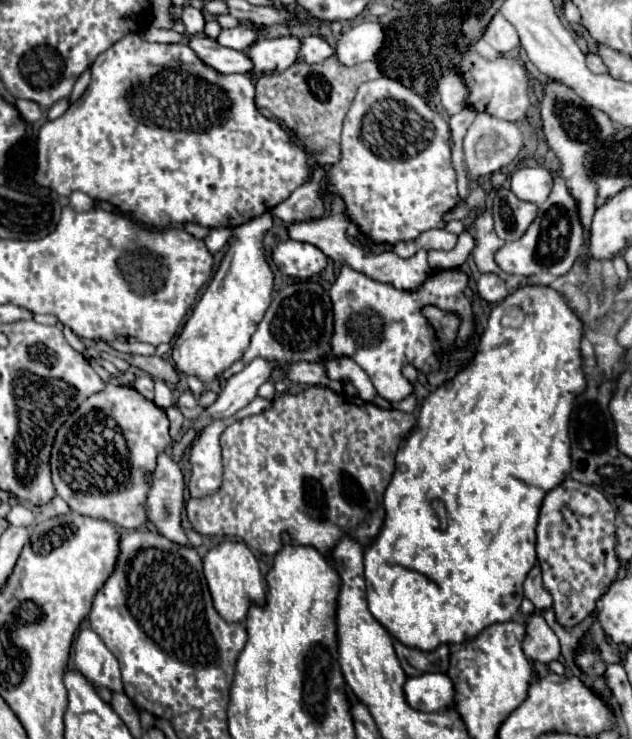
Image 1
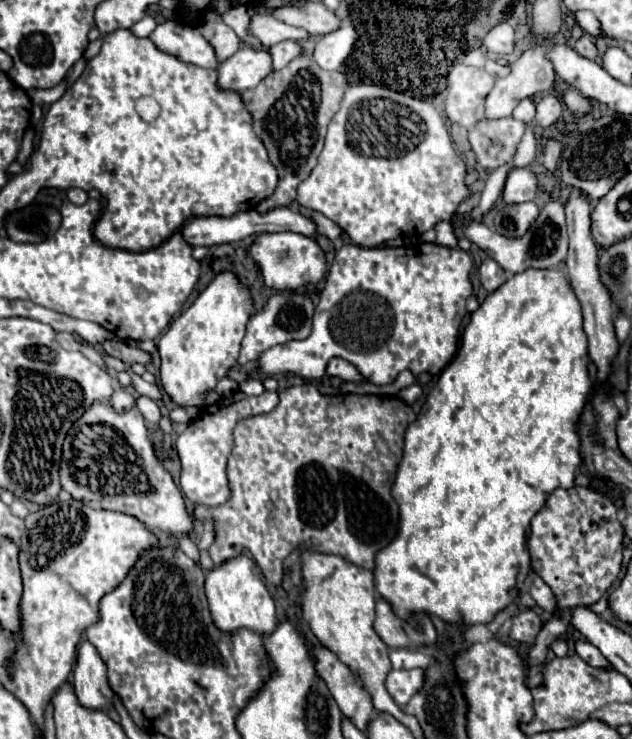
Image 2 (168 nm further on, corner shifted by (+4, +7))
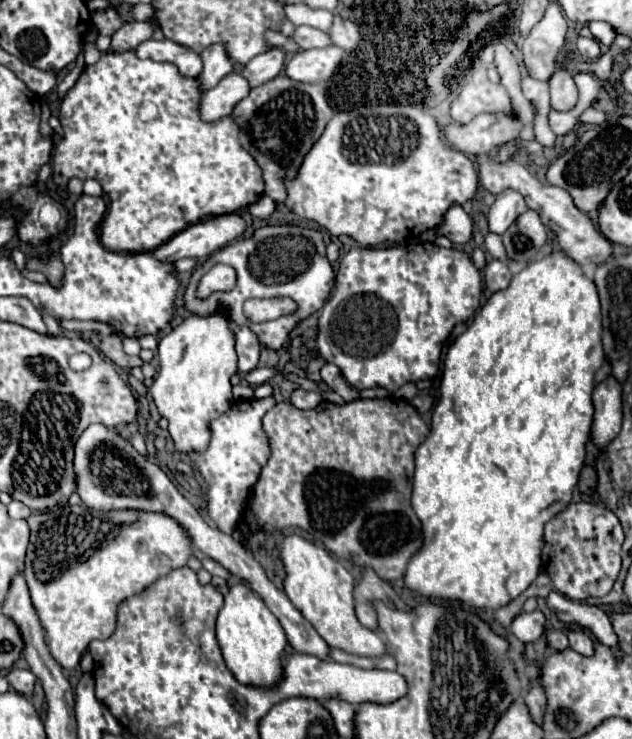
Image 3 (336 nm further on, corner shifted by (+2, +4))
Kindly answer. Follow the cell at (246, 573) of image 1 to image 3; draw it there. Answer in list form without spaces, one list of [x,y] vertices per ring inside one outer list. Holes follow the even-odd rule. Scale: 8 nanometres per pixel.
[[[242,582],[228,588],[224,594],[224,606],[216,620],[216,638],[220,642],[224,660],[234,672],[238,682],[256,686],[274,686],[282,674],[282,652],[286,648],[284,628],[270,612],[264,600]]]

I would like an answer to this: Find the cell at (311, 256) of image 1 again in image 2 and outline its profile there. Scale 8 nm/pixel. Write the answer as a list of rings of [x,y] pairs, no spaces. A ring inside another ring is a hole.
[[[284,231],[284,233],[262,233],[256,237],[256,241],[250,245],[248,255],[258,265],[264,285],[276,291],[284,289],[298,289],[308,283],[318,283],[324,279],[328,265],[326,265],[326,253],[322,247],[306,235]]]

